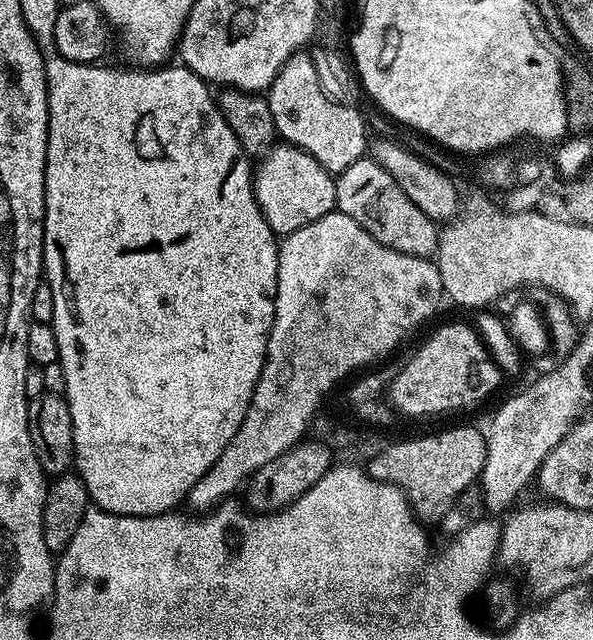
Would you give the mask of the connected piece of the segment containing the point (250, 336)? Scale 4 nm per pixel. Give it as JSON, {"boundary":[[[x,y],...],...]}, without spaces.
{"boundary":[[[66,62],[66,63],[65,63],[65,64],[55,64],[55,65],[54,65],[54,66],[52,66],[52,68],[49,68],[49,69],[47,69],[47,70],[46,70],[46,76],[47,76],[47,107],[48,107],[48,108],[49,108],[49,124],[48,124],[48,125],[47,125],[47,167],[46,167],[46,168],[45,168],[45,216],[44,216],[44,217],[43,217],[43,274],[44,274],[44,275],[45,275],[45,282],[46,282],[46,285],[48,285],[48,286],[50,286],[50,288],[51,288],[51,291],[52,291],[52,292],[53,292],[53,320],[52,320],[52,321],[51,321],[51,325],[52,325],[52,326],[54,326],[54,327],[55,327],[55,335],[56,335],[56,336],[57,336],[57,348],[58,348],[58,349],[59,349],[59,360],[58,360],[58,361],[59,361],[59,363],[60,363],[60,364],[61,364],[61,368],[62,368],[62,369],[63,369],[63,371],[64,371],[64,372],[65,372],[65,388],[66,388],[66,389],[67,389],[67,393],[66,393],[66,395],[65,395],[65,397],[66,397],[66,400],[67,400],[67,407],[68,407],[68,408],[69,408],[69,412],[70,412],[70,413],[71,413],[71,419],[72,419],[72,420],[73,420],[73,444],[74,444],[74,445],[75,445],[75,461],[74,461],[74,463],[73,463],[73,466],[74,466],[74,469],[75,469],[75,470],[76,470],[76,471],[77,471],[77,473],[78,473],[78,476],[79,476],[79,478],[80,478],[80,479],[81,479],[81,480],[82,480],[82,482],[83,482],[83,483],[84,483],[84,484],[85,484],[85,488],[86,488],[86,489],[87,489],[87,496],[88,496],[88,499],[90,499],[90,501],[91,501],[91,502],[92,502],[92,503],[94,503],[94,505],[95,505],[95,506],[96,506],[96,507],[98,507],[98,509],[100,509],[100,510],[108,510],[108,511],[109,511],[109,512],[113,512],[113,513],[114,513],[114,514],[124,514],[124,515],[125,515],[125,516],[137,516],[137,517],[138,517],[138,518],[144,518],[144,517],[145,517],[145,516],[149,516],[149,515],[150,515],[150,514],[165,514],[165,513],[168,513],[168,512],[171,512],[171,511],[174,511],[174,510],[175,510],[175,509],[176,509],[176,507],[178,507],[178,506],[175,506],[175,505],[177,505],[177,504],[178,504],[178,502],[180,502],[180,503],[182,503],[182,502],[183,502],[183,501],[184,501],[184,499],[186,499],[186,497],[187,497],[187,494],[188,494],[188,492],[190,492],[190,491],[191,491],[191,489],[192,489],[192,488],[194,488],[194,486],[195,486],[195,485],[196,485],[196,484],[197,484],[197,480],[201,480],[201,476],[205,476],[205,472],[209,472],[209,468],[213,468],[213,464],[214,464],[214,463],[215,463],[215,461],[217,461],[217,460],[218,460],[218,458],[219,458],[219,457],[220,457],[220,456],[221,456],[221,452],[225,452],[225,444],[229,444],[229,440],[233,440],[233,436],[234,436],[234,435],[235,435],[235,433],[236,433],[236,432],[238,432],[238,431],[239,431],[239,429],[240,429],[240,428],[241,428],[241,420],[245,420],[245,412],[249,412],[249,404],[250,404],[250,403],[251,403],[251,401],[252,401],[252,400],[253,400],[253,392],[254,392],[254,391],[255,391],[255,389],[256,389],[256,388],[257,388],[257,380],[258,380],[258,379],[259,379],[259,377],[260,377],[260,376],[261,376],[261,372],[262,372],[262,371],[263,371],[263,365],[264,365],[264,364],[265,364],[265,360],[266,360],[266,359],[267,359],[267,341],[268,341],[268,340],[269,340],[269,332],[270,332],[270,331],[271,331],[271,325],[272,325],[272,324],[273,324],[273,320],[274,320],[274,319],[275,319],[275,297],[276,297],[276,296],[277,296],[277,264],[278,264],[278,263],[279,263],[279,242],[278,242],[278,241],[277,241],[277,235],[275,235],[275,233],[274,233],[274,232],[273,232],[273,231],[272,231],[272,230],[271,230],[271,229],[270,229],[270,228],[269,228],[269,224],[268,224],[268,223],[267,223],[267,221],[266,221],[266,220],[265,220],[265,216],[264,216],[264,215],[263,215],[263,213],[262,213],[262,212],[261,212],[261,208],[260,208],[260,207],[259,207],[259,205],[258,205],[258,204],[257,204],[257,200],[256,200],[256,199],[255,199],[255,187],[254,187],[254,185],[253,185],[253,162],[252,162],[252,159],[251,159],[251,158],[250,158],[250,157],[248,157],[248,156],[247,156],[247,154],[246,154],[246,152],[245,152],[245,151],[243,151],[243,150],[242,150],[242,146],[241,146],[241,144],[239,144],[239,143],[238,143],[238,140],[237,140],[237,138],[236,138],[236,136],[235,136],[235,135],[234,135],[234,134],[233,134],[233,129],[231,129],[231,128],[229,128],[229,124],[227,124],[227,123],[226,123],[226,120],[225,120],[225,116],[223,116],[223,115],[222,115],[222,112],[221,112],[221,111],[220,111],[220,110],[219,110],[219,103],[218,103],[218,101],[217,101],[217,98],[216,98],[216,95],[215,95],[215,94],[214,94],[214,93],[213,93],[213,92],[212,92],[212,95],[211,95],[211,90],[212,90],[212,87],[211,87],[211,86],[210,86],[210,85],[208,85],[208,83],[206,83],[206,82],[204,82],[204,81],[203,81],[203,79],[202,79],[202,78],[200,78],[200,77],[199,77],[199,75],[198,75],[198,74],[195,74],[195,73],[194,73],[194,72],[192,72],[192,70],[188,70],[188,69],[187,69],[187,67],[186,67],[186,66],[184,66],[184,65],[182,65],[182,64],[176,64],[176,66],[171,66],[171,65],[172,65],[172,64],[163,64],[163,65],[160,65],[160,66],[159,66],[159,67],[158,67],[158,68],[131,68],[131,69],[135,69],[135,70],[126,70],[126,68],[125,68],[125,67],[123,67],[123,66],[103,66],[103,65],[104,65],[104,64],[80,64],[80,63],[78,63],[78,62]]]}

